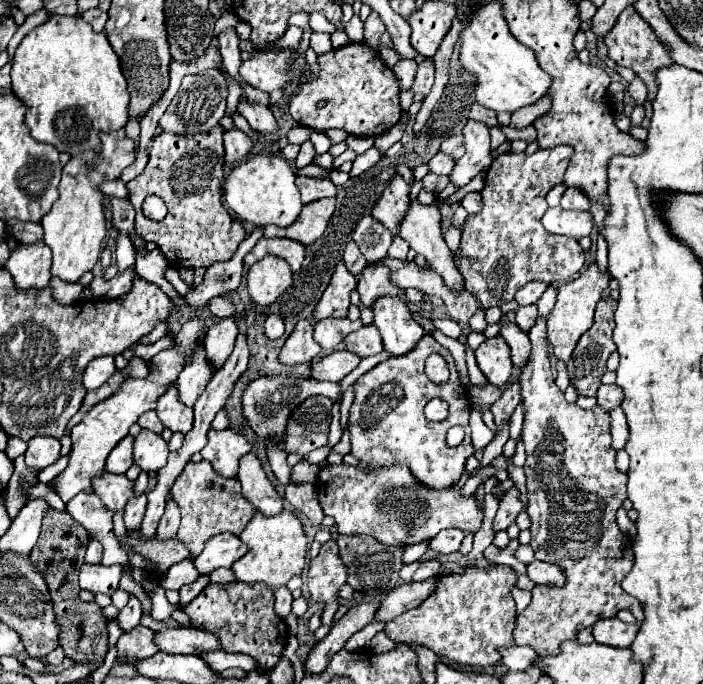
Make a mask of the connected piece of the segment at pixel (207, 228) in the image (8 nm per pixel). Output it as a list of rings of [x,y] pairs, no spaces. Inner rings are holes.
[[[222,126],[202,132],[202,136],[174,136],[174,132],[160,132],[150,148],[148,166],[140,176],[126,184],[128,200],[136,210],[136,232],[144,242],[154,242],[168,264],[180,268],[208,268],[214,262],[230,260],[238,244],[246,238],[240,220],[232,218],[222,206],[222,180],[224,180],[224,146]],[[156,194],[168,206],[168,216],[162,222],[152,222],[142,214],[146,196]]]

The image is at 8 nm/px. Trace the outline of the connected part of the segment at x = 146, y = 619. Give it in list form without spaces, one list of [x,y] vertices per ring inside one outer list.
[[[144,614],[140,620],[142,626],[154,632],[154,642],[160,652],[168,654],[200,654],[208,650],[220,650],[218,640],[204,630],[196,628],[174,628],[166,622],[156,622],[152,616]]]

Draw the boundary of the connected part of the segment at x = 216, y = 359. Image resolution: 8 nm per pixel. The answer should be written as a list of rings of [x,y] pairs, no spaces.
[[[222,318],[220,322],[208,328],[208,334],[204,338],[204,348],[206,348],[208,360],[212,360],[214,364],[214,372],[218,372],[220,366],[232,354],[236,336],[238,336],[238,328],[234,324],[234,318]]]

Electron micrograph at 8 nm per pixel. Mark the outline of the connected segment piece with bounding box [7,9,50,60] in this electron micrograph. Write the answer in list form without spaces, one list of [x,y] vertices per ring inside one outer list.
[[[41,9],[38,12],[29,15],[26,18],[25,22],[22,24],[22,26],[19,26],[16,33],[10,40],[7,51],[9,55],[9,60],[13,59],[15,55],[16,48],[19,46],[22,39],[34,28],[37,26],[43,24],[48,17],[50,16],[50,13],[45,11],[45,9]]]

